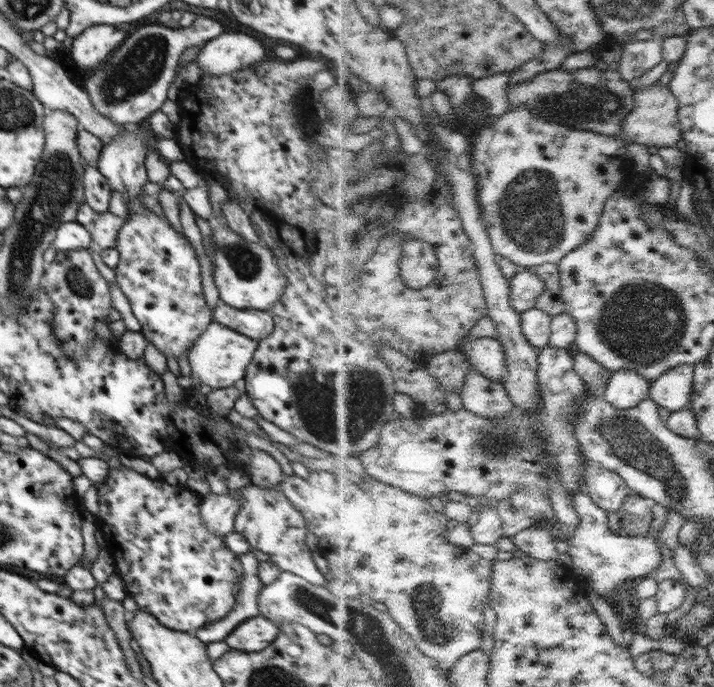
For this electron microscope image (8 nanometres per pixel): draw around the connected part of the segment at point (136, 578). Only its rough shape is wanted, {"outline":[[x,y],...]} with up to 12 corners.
{"outline":[[128,467],[97,529],[138,610],[193,633],[244,580],[204,497]]}

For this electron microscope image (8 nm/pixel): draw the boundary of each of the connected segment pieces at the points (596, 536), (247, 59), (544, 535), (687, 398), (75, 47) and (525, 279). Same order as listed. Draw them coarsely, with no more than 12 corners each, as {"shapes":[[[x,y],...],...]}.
{"shapes":[[[589,493],[569,554],[590,589],[607,598],[648,578],[665,559],[658,533],[612,532]],[[219,34],[195,53],[208,76],[250,68],[268,55],[256,38]],[[528,528],[512,545],[542,560],[558,559],[553,532]],[[695,364],[652,383],[651,397],[672,413],[692,407]],[[96,24],[74,37],[70,54],[80,70],[96,70],[124,40]],[[520,269],[512,278],[512,304],[524,313],[538,304],[546,280]]]}

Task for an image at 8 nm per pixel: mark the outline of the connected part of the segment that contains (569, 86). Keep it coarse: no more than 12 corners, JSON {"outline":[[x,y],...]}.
{"outline":[[613,67],[508,87],[551,125],[626,135],[636,87]]}

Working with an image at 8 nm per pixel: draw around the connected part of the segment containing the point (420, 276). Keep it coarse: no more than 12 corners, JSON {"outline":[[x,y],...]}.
{"outline":[[408,240],[403,277],[424,289],[440,275],[435,246]]}

